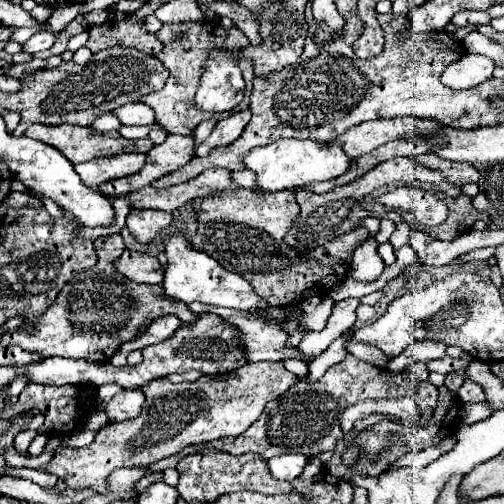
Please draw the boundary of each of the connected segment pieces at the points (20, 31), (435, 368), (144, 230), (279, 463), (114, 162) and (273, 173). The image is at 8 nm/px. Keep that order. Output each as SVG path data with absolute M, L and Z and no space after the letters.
M15 28L13 34L9 40L18 42L20 44L25 43L32 35L39 32L39 29L36 28Z
M445 355L441 359L432 360L431 363L426 364L430 372L439 372L443 375L453 373L460 368L467 366L467 360L465 359L456 359L448 355Z
M133 210L127 216L127 228L139 244L153 242L173 224L173 214L163 210Z
M283 454L283 456L275 456L269 460L269 470L277 480L295 480L297 476L301 476L303 468L307 464L307 456L299 456L299 454Z
M119 154L119 156L105 156L105 158L95 158L91 162L75 166L75 172L87 184L87 188L95 188L103 182L117 180L123 176L131 176L141 170L145 164L145 154Z
M277 140L263 148L253 148L245 156L245 168L257 174L255 190L259 192L281 192L281 190L293 190L299 186L307 186L313 182L325 182L341 176L351 160L343 154L339 146L329 146L323 142L313 140Z

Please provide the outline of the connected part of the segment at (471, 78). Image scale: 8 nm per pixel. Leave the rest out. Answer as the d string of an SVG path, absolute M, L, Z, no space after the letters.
M463 54L459 60L455 60L453 64L449 64L443 74L441 74L441 82L447 88L453 90L465 90L465 88L473 88L485 80L491 78L495 64L479 54Z

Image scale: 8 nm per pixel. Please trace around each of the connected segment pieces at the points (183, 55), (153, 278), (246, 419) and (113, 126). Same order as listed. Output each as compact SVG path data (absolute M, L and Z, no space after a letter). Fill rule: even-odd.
M205 20L205 22L183 22L183 24L163 24L163 28L157 32L157 38L159 38L165 46L163 46L161 54L155 56L155 58L157 58L161 64L169 66L171 76L169 76L169 80L167 80L167 84L165 84L163 90L151 92L151 94L143 96L143 100L139 100L139 102L143 102L143 104L147 104L147 106L153 108L153 112L155 112L155 122L157 122L159 126L163 126L169 134L183 134L183 136L187 136L187 134L191 134L191 132L195 130L195 126L197 126L201 120L215 118L220 121L235 112L239 112L239 110L245 110L245 108L250 105L251 82L253 82L253 78L255 78L251 60L241 60L241 62L239 62L239 64L241 64L241 70L243 70L243 78L245 78L245 93L243 102L241 102L237 108L234 108L233 111L218 114L201 112L201 110L197 108L195 100L193 100L195 90L197 90L197 86L199 86L199 78L201 78L201 66L205 64L205 60L207 60L207 56L209 56L209 50L213 50L213 48L225 48L225 50L227 50L227 48L231 48L231 50L235 48L235 50L239 50L239 48L243 48L243 46L249 44L247 36L245 36L239 28L233 26L233 28L227 30L227 28L223 28L219 22L207 22L207 20ZM175 32L185 32L185 34L179 36L179 38L175 38Z
M125 250L121 258L117 260L117 270L123 272L129 280L135 282L147 282L147 284L163 284L163 266L159 264L157 258L149 254L139 254L139 252L129 252Z
M253 362L253 364L245 364L239 370L231 370L231 372L215 374L215 376L203 376L197 382L189 382L189 384L173 384L167 378L151 380L149 384L145 384L141 388L145 394L145 402L143 402L141 414L135 420L103 426L99 430L97 438L93 440L93 444L85 446L85 448L71 448L71 446L59 444L57 450L53 452L51 462L47 466L43 466L41 470L47 474L55 474L59 480L63 480L67 484L67 488L71 488L75 492L81 492L83 488L93 488L95 492L103 494L103 492L107 492L107 484L105 484L107 476L117 468L147 466L151 462L179 454L187 446L197 446L199 442L207 444L207 442L223 438L223 436L243 434L259 418L265 404L269 400L273 400L275 396L283 394L297 380L299 378L295 374L291 374L289 370L285 370L281 362L271 362L271 364L269 362Z
M101 114L99 118L93 120L91 128L97 132L109 132L109 130L117 130L121 126L121 122L113 116L113 114Z

